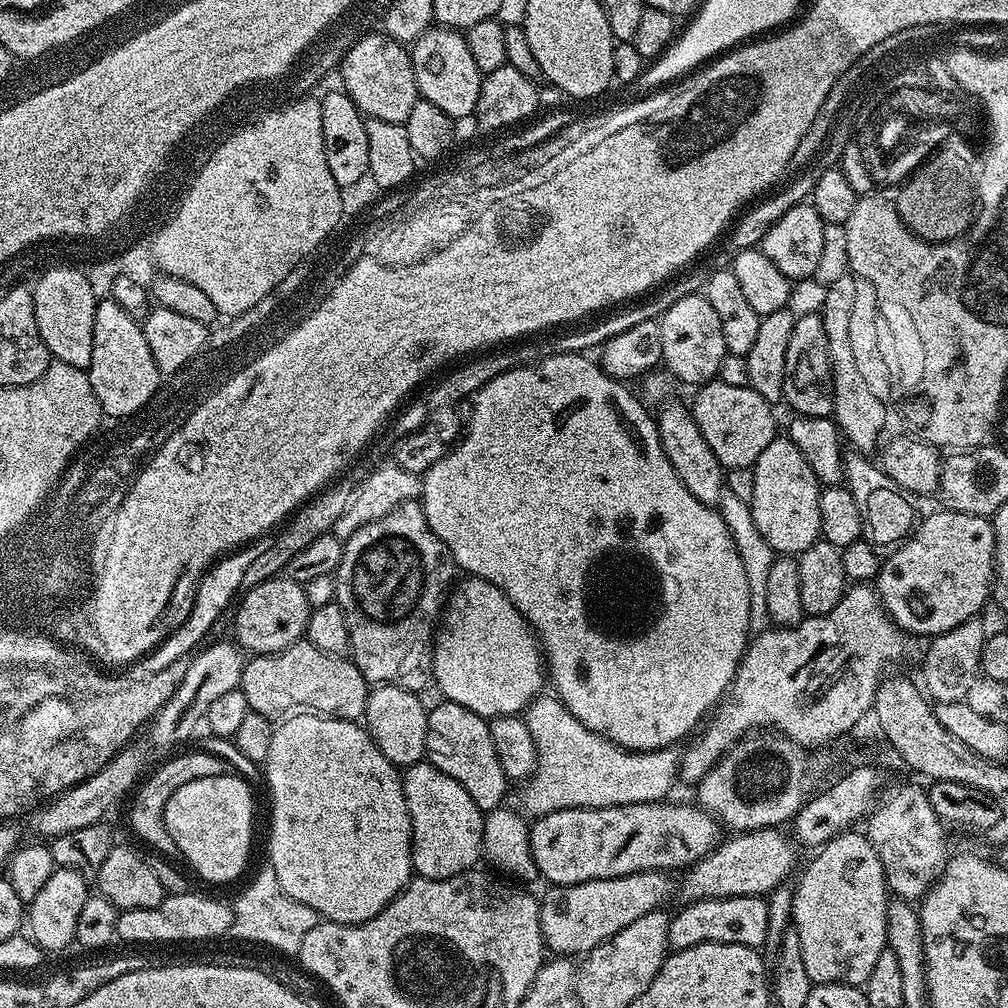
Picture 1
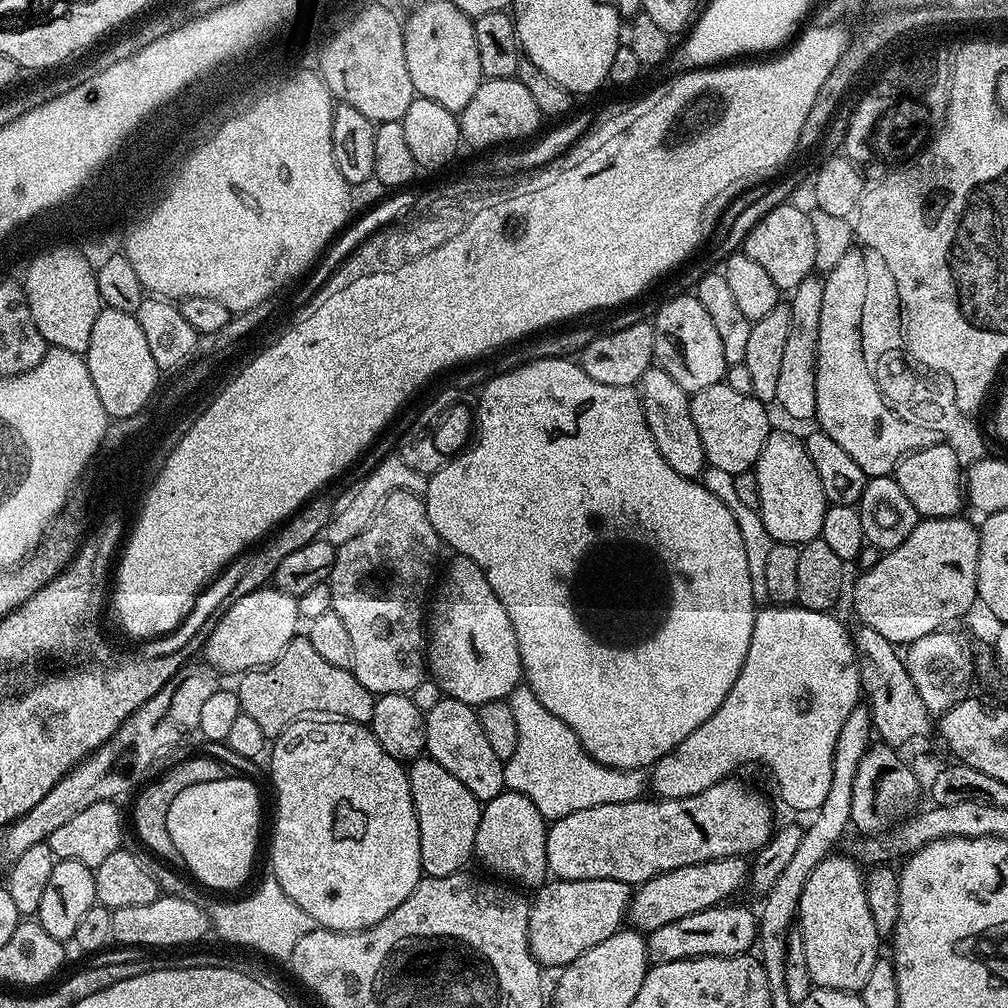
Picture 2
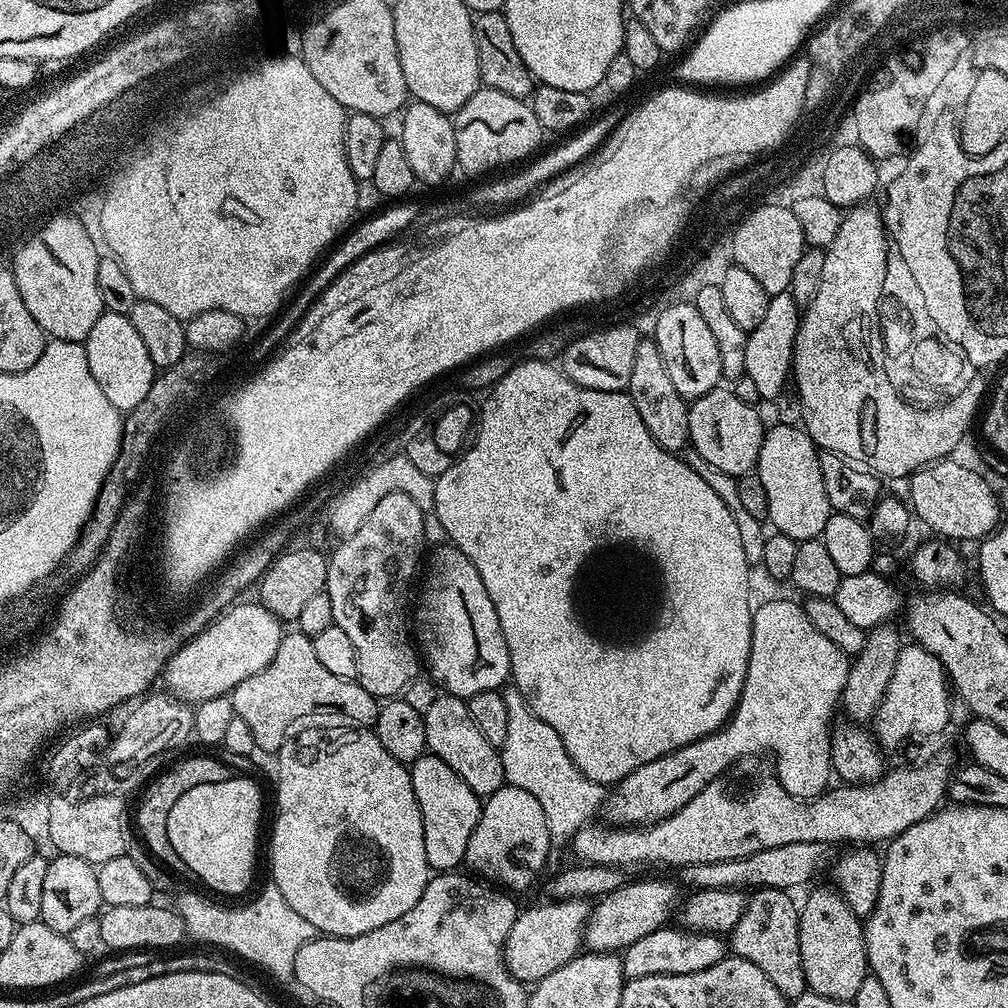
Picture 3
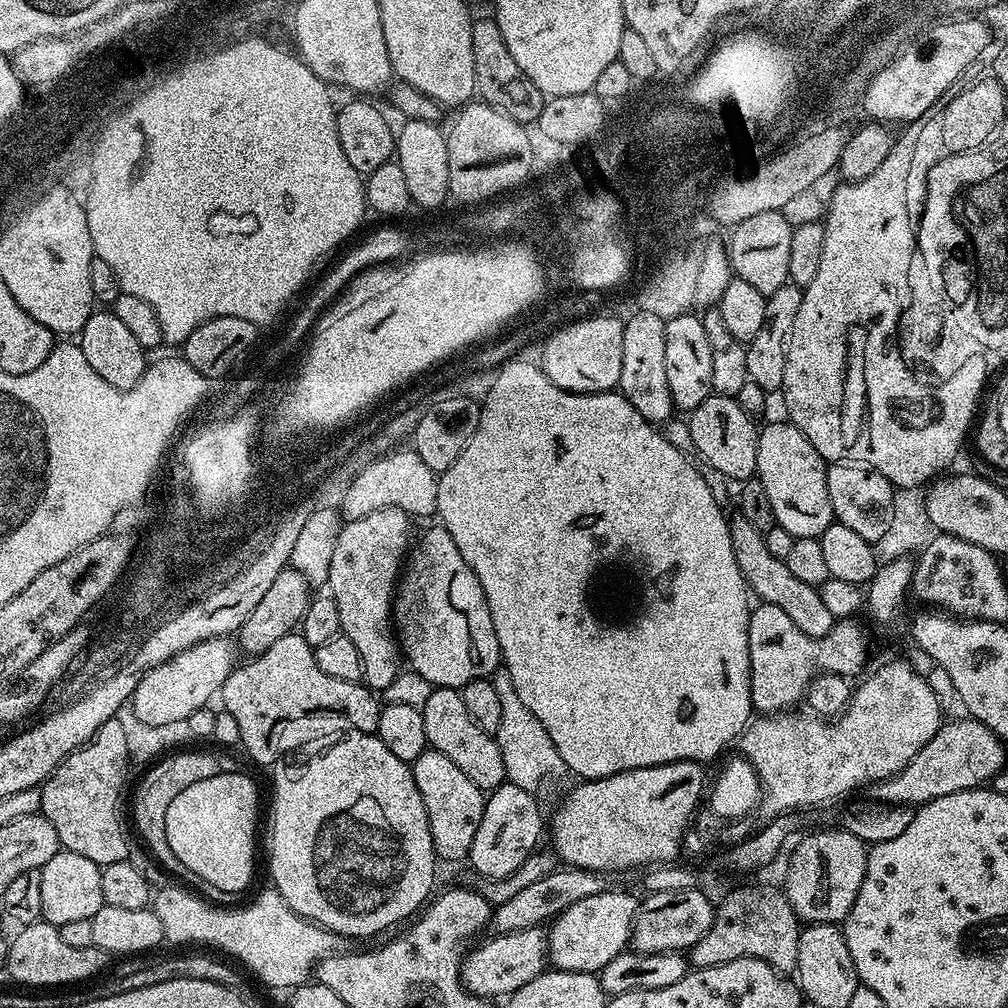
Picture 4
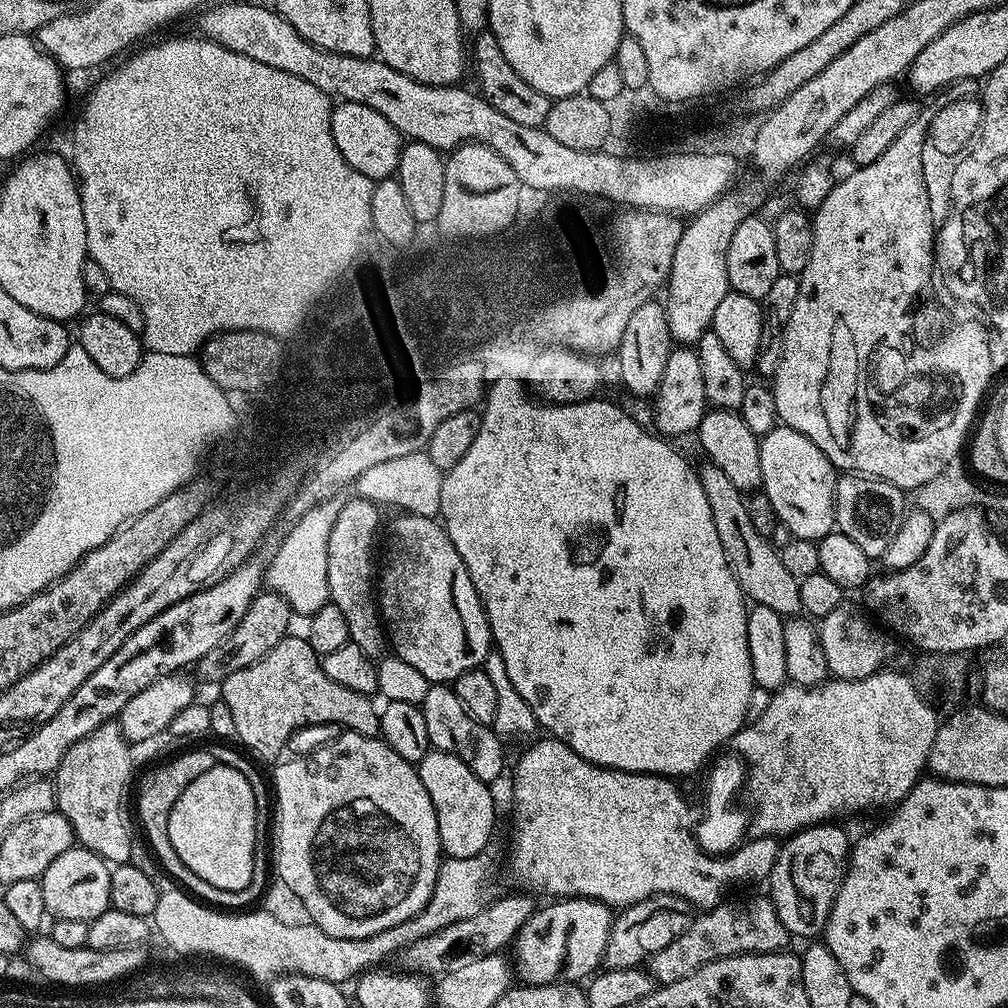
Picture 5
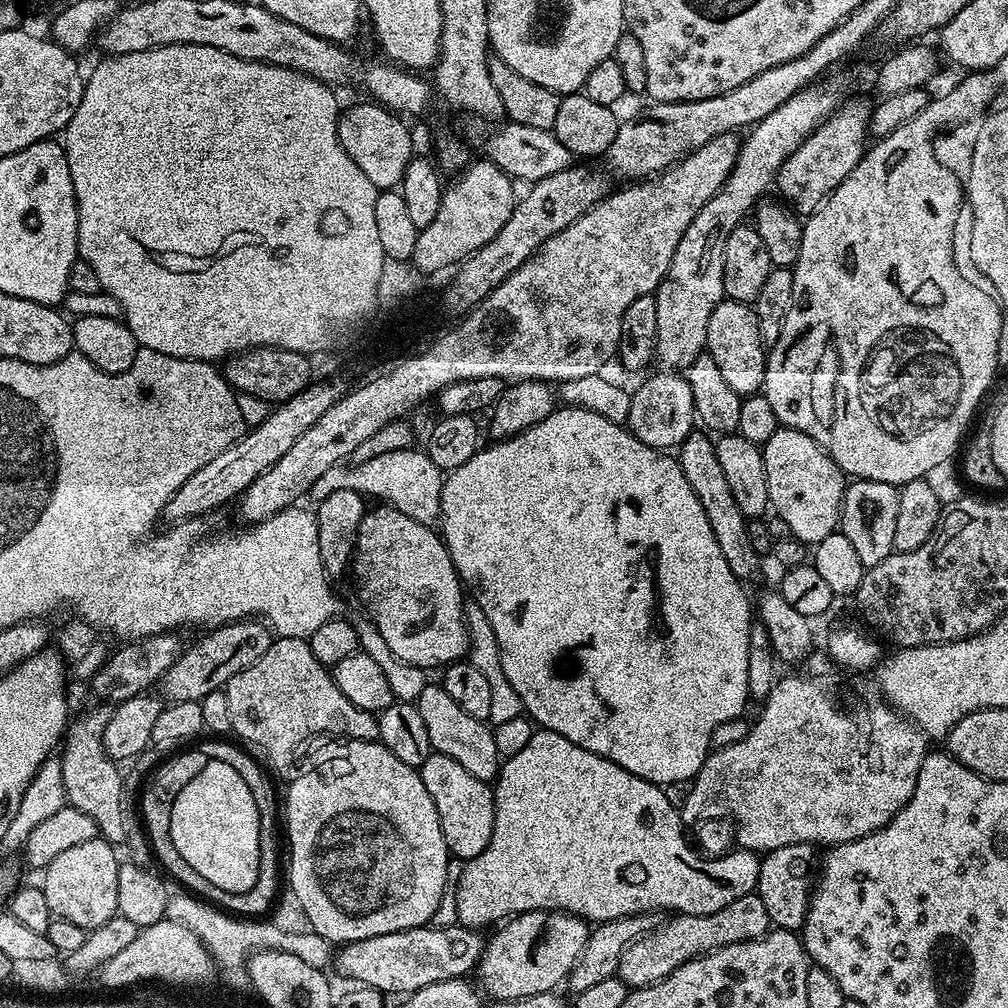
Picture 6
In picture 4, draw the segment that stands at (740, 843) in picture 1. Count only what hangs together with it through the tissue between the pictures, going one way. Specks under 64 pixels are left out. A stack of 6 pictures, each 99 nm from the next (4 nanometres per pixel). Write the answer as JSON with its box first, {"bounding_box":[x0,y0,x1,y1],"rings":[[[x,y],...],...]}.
{"bounding_box":[546,890,638,974],"rings":[[[605,890],[602,894],[593,894],[591,898],[582,898],[582,902],[574,902],[570,910],[551,921],[546,935],[547,959],[553,969],[599,974],[610,958],[618,958],[618,954],[629,947],[638,900],[628,892],[612,891]]]}

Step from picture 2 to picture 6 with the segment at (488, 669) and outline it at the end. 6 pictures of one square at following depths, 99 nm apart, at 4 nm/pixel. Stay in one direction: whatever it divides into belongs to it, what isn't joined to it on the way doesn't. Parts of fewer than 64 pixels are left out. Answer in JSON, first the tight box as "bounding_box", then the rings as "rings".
{"bounding_box":[350,506,467,670],"rings":[[[376,506],[373,512],[372,509],[365,511],[358,526],[350,572],[356,575],[356,592],[368,611],[365,612],[367,619],[372,621],[378,634],[386,638],[386,646],[390,646],[390,650],[394,650],[404,664],[423,670],[439,669],[456,663],[467,653],[466,589],[460,582],[460,575],[456,573],[448,546],[439,531],[391,506]]]}

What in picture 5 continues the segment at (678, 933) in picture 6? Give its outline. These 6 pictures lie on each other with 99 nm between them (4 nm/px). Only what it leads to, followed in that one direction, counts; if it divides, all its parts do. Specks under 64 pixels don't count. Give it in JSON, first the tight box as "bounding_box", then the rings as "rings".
{"bounding_box":[646,895,790,985],"rings":[[[767,895],[748,896],[744,904],[725,902],[709,908],[693,919],[692,925],[670,946],[658,950],[658,954],[649,956],[646,961],[648,972],[657,985],[673,984],[682,978],[690,978],[702,966],[727,956],[741,956],[747,952],[782,952],[789,947],[790,937],[786,926],[778,919],[778,910],[774,910]]]}

